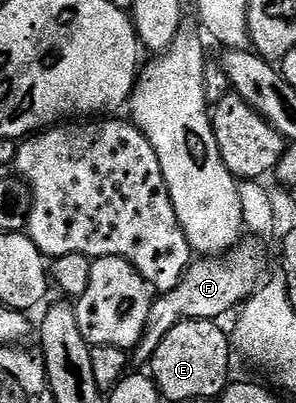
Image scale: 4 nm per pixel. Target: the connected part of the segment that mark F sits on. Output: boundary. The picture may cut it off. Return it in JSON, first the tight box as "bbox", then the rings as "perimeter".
{"bbox":[134,240,264,364],"perimeter":[[[241,240],[232,247],[226,254],[219,256],[204,256],[199,260],[193,261],[189,266],[187,272],[180,278],[178,288],[174,288],[170,292],[159,295],[153,301],[150,308],[150,316],[146,320],[146,328],[142,332],[142,340],[134,348],[134,358],[144,364],[151,363],[154,352],[158,352],[158,344],[162,344],[162,340],[166,340],[166,332],[170,332],[170,328],[174,328],[178,324],[182,324],[186,320],[202,320],[207,318],[209,320],[223,319],[223,314],[228,314],[237,309],[241,304],[248,301],[253,294],[256,293],[258,287],[261,285],[262,277],[260,273],[264,270],[264,250],[259,246],[259,241]]]}

